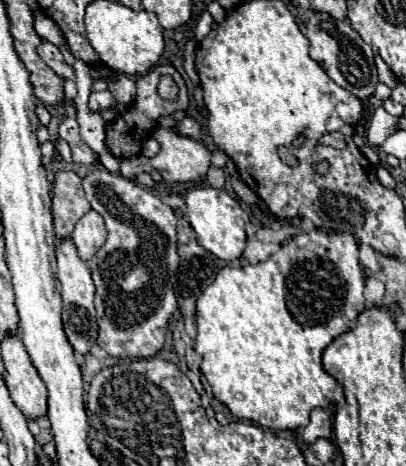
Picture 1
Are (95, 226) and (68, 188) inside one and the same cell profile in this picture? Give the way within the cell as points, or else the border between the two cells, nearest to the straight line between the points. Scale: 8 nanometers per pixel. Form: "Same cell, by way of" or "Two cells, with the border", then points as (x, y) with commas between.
Two cells, with the border (71, 236), (71, 233), (73, 232), (75, 225), (79, 222), (79, 219), (81, 219), (81, 217), (83, 217), (85, 213), (88, 213), (92, 208)

